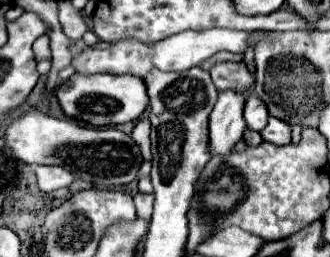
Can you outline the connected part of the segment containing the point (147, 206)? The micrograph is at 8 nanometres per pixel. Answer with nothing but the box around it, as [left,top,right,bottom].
[134,192,154,220]

